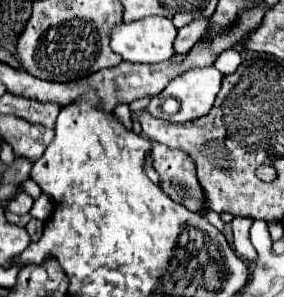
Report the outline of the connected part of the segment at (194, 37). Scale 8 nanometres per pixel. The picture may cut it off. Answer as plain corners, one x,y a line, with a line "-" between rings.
202,19
202,21
194,21
194,23
178,29
178,35
174,41
174,53
186,55
200,41
202,33
206,31
206,25
208,25
208,19

